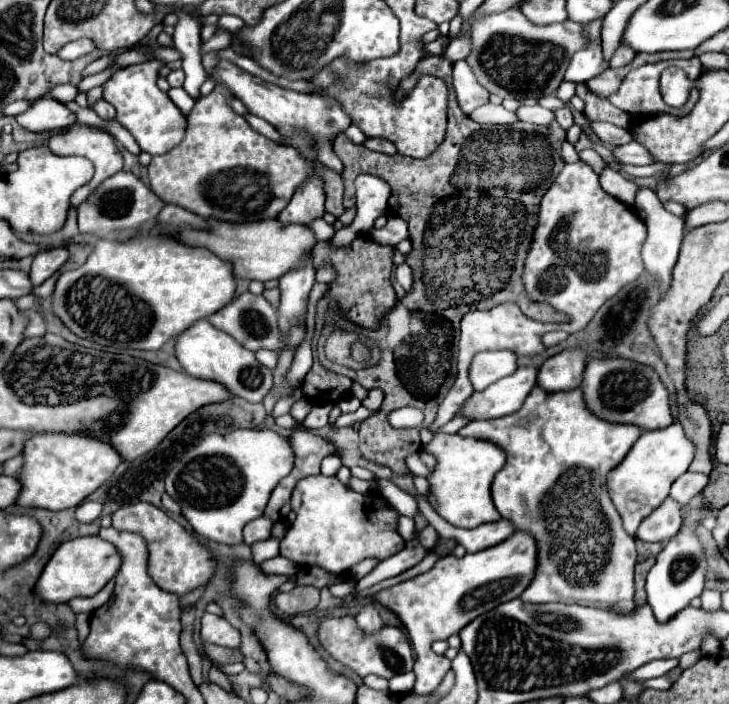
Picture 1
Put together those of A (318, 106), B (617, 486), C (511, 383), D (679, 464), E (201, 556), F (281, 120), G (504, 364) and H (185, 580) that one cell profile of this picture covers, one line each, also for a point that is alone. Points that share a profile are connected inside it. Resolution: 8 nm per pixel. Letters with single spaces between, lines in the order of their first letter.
A F
B D
C
E H
G

